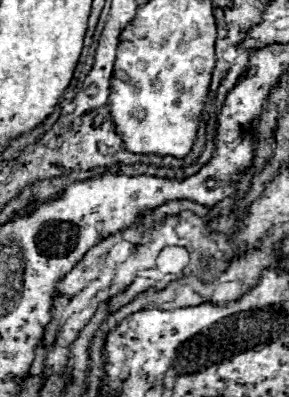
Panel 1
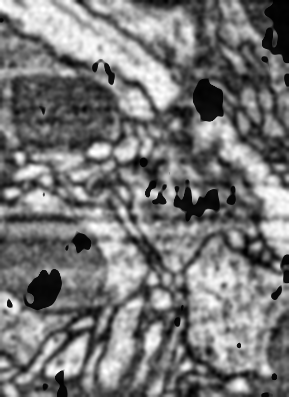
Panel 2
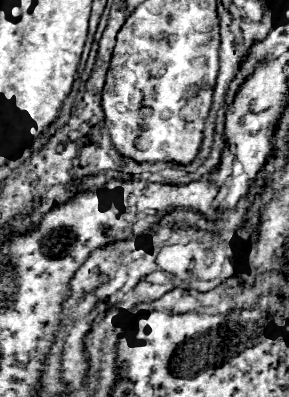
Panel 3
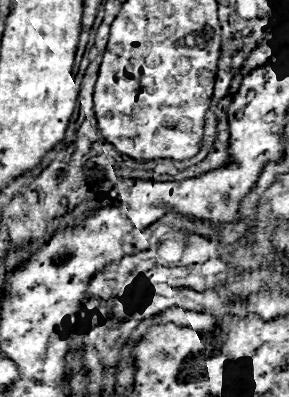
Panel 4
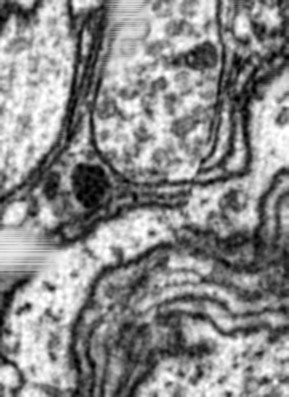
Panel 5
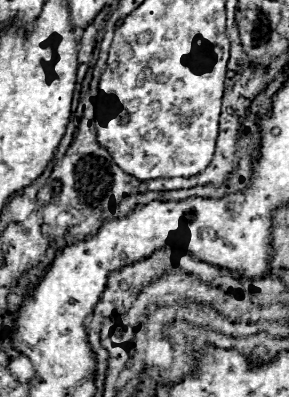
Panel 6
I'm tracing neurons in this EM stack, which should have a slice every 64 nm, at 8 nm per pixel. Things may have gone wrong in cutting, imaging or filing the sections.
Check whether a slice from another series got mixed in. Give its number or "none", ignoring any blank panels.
2

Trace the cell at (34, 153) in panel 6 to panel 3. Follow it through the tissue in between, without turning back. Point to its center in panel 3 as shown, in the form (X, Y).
(42, 27)

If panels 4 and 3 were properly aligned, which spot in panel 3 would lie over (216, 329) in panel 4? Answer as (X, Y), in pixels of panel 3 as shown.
(220, 338)

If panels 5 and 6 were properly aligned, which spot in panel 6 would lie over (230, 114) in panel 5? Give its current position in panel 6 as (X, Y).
(226, 124)

